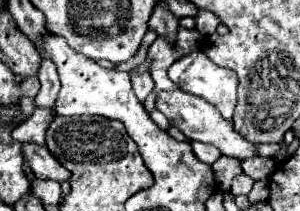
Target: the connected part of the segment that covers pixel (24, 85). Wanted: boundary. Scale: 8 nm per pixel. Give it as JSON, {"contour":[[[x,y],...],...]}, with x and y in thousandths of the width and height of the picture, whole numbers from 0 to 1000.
{"contour":[[[87,370],[67,389],[67,445],[73,455],[120,455],[127,427],[133,427],[133,389],[120,370]]]}

